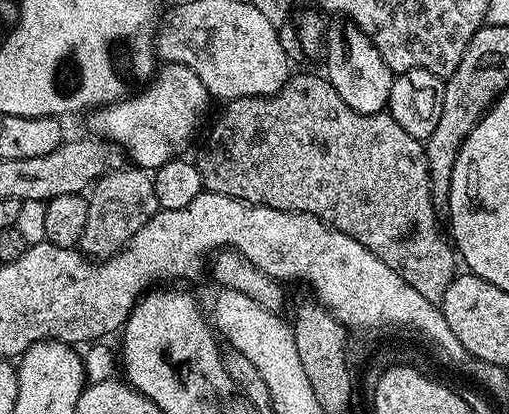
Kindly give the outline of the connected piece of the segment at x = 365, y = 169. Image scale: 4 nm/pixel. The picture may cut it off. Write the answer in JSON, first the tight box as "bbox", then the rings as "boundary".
{"bbox":[195,73,459,303],"boundary":[[[294,73],[288,82],[283,84],[279,93],[272,98],[235,98],[224,103],[225,111],[221,114],[221,119],[213,126],[213,131],[209,134],[209,139],[205,142],[205,147],[201,150],[201,155],[195,158],[197,171],[201,174],[201,185],[210,194],[226,194],[232,198],[238,198],[244,202],[250,202],[256,206],[266,206],[276,210],[295,210],[298,214],[313,214],[316,218],[321,218],[329,223],[333,229],[359,240],[383,264],[387,264],[415,292],[427,296],[429,302],[440,303],[447,288],[452,284],[459,266],[455,261],[455,250],[447,237],[446,231],[437,223],[438,207],[433,204],[433,193],[429,187],[429,169],[427,168],[427,156],[422,139],[411,136],[394,119],[392,113],[382,112],[379,114],[360,114],[355,112],[347,104],[343,104],[343,96],[335,92],[335,88],[330,84],[328,77],[317,74],[297,74]]]}

